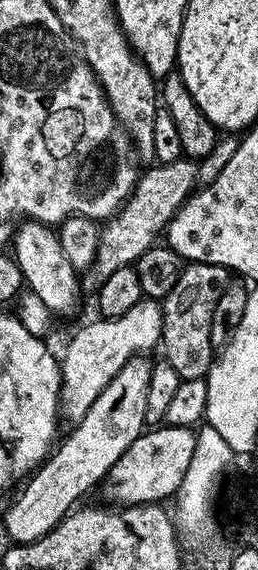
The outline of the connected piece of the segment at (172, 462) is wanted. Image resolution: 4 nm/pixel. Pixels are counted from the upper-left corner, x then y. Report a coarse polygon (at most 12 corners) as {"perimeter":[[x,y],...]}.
{"perimeter":[[188,426],[146,429],[109,469],[121,506],[172,499],[191,465]]}

